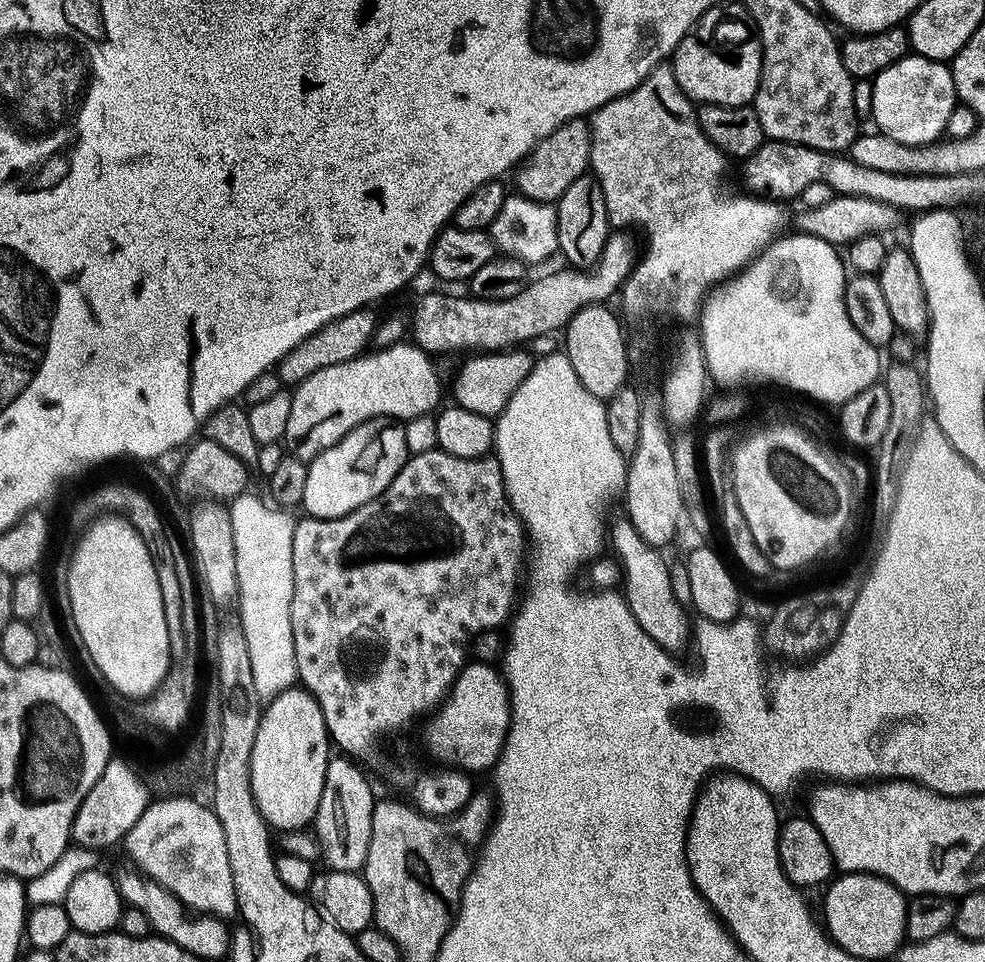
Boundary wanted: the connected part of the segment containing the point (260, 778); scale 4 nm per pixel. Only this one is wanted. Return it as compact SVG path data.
M293 686L271 697L250 747L250 787L260 813L273 829L303 829L322 802L330 759L328 724L319 702L303 686Z

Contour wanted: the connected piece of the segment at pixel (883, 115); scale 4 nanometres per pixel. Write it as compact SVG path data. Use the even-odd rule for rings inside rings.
M909 54L886 66L871 83L872 116L883 135L913 146L935 144L945 135L950 114L958 103L952 70L947 63Z

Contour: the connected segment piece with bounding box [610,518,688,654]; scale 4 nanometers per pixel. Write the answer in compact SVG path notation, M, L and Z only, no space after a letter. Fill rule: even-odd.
M620 518L616 525L610 528L610 544L612 540L612 548L615 559L618 561L622 569L622 595L628 604L630 614L634 614L634 618L638 622L638 626L642 626L642 630L646 630L646 634L650 634L650 638L654 642L658 642L660 648L664 648L673 654L679 653L679 648L688 640L688 616L685 605L678 602L678 598L674 598L674 586L670 586L670 574L668 573L669 561L663 560L661 549L652 548L644 541L642 534L638 534L638 530L634 530L634 526L626 518Z

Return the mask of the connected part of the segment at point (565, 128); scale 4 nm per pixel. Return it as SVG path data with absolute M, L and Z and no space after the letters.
M584 118L567 120L532 149L530 155L523 161L522 167L515 173L517 174L516 184L520 187L517 188L519 195L536 201L555 202L559 200L560 195L579 176L589 171L591 154L592 138L589 121Z

